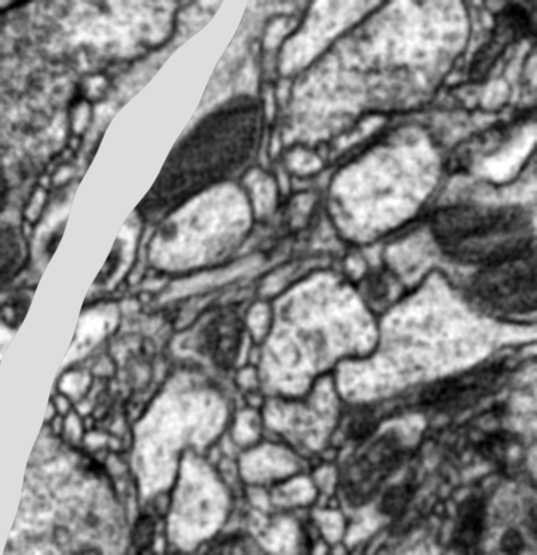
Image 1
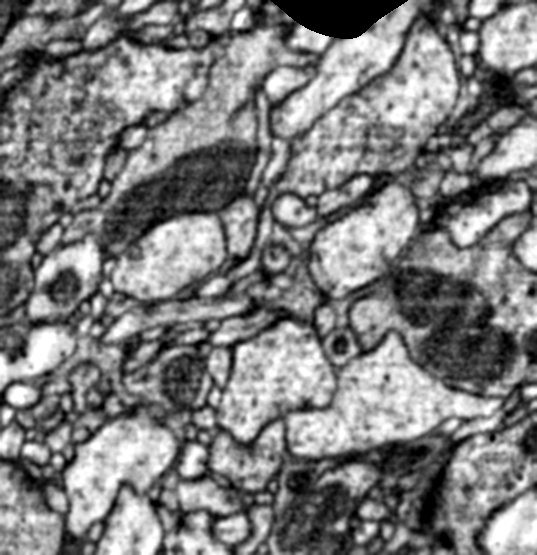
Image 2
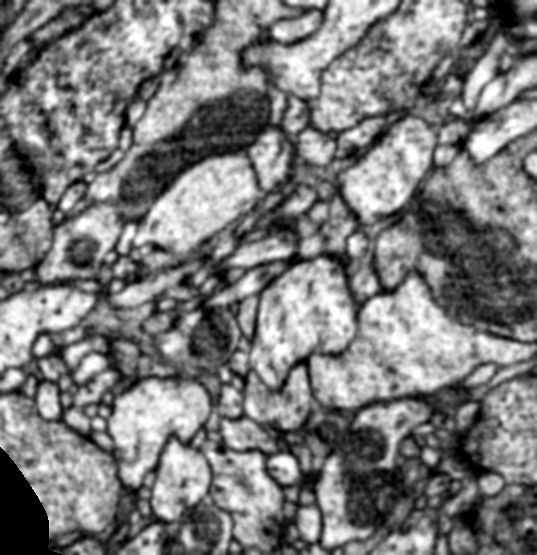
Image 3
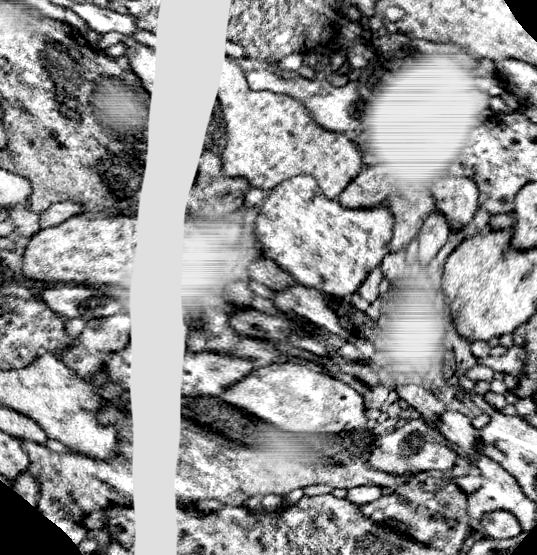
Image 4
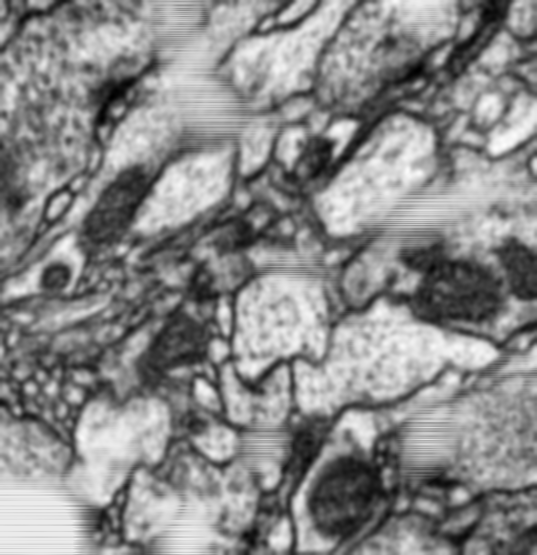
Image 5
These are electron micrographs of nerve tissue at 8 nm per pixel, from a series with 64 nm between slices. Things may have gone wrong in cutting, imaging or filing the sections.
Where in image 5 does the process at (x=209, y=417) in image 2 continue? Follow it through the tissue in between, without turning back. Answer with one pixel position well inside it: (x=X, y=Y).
(x=218, y=350)

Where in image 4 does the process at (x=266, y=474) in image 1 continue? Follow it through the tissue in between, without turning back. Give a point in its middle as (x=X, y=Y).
(x=455, y=196)

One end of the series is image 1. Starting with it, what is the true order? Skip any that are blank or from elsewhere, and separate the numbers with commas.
1, 2, 3, 4, 5

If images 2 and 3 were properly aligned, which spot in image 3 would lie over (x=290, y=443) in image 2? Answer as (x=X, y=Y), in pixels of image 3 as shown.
(x=314, y=388)

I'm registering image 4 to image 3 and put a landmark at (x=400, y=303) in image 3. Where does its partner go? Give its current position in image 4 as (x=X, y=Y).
(x=242, y=166)

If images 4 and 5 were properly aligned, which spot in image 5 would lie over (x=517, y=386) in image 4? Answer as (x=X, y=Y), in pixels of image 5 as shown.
(x=20, y=401)

